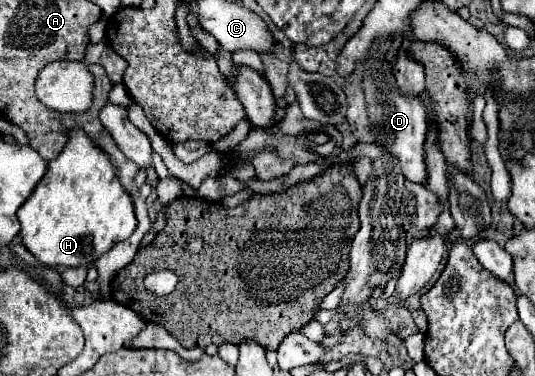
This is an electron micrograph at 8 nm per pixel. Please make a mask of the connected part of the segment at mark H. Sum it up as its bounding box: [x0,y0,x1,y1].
[18,130,136,268]

